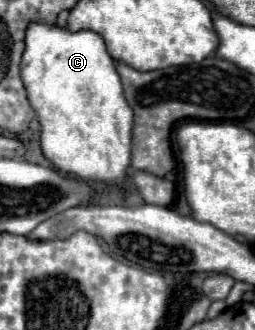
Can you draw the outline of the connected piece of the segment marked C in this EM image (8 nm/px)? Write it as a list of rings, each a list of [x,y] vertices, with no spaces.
[[[30,22],[24,42],[26,48],[20,62],[20,78],[28,92],[28,102],[36,110],[42,126],[40,142],[44,156],[52,160],[62,172],[76,174],[82,180],[120,186],[130,168],[132,108],[124,100],[116,64],[106,52],[102,36],[90,30],[70,32],[66,28],[58,28],[56,24]]]

